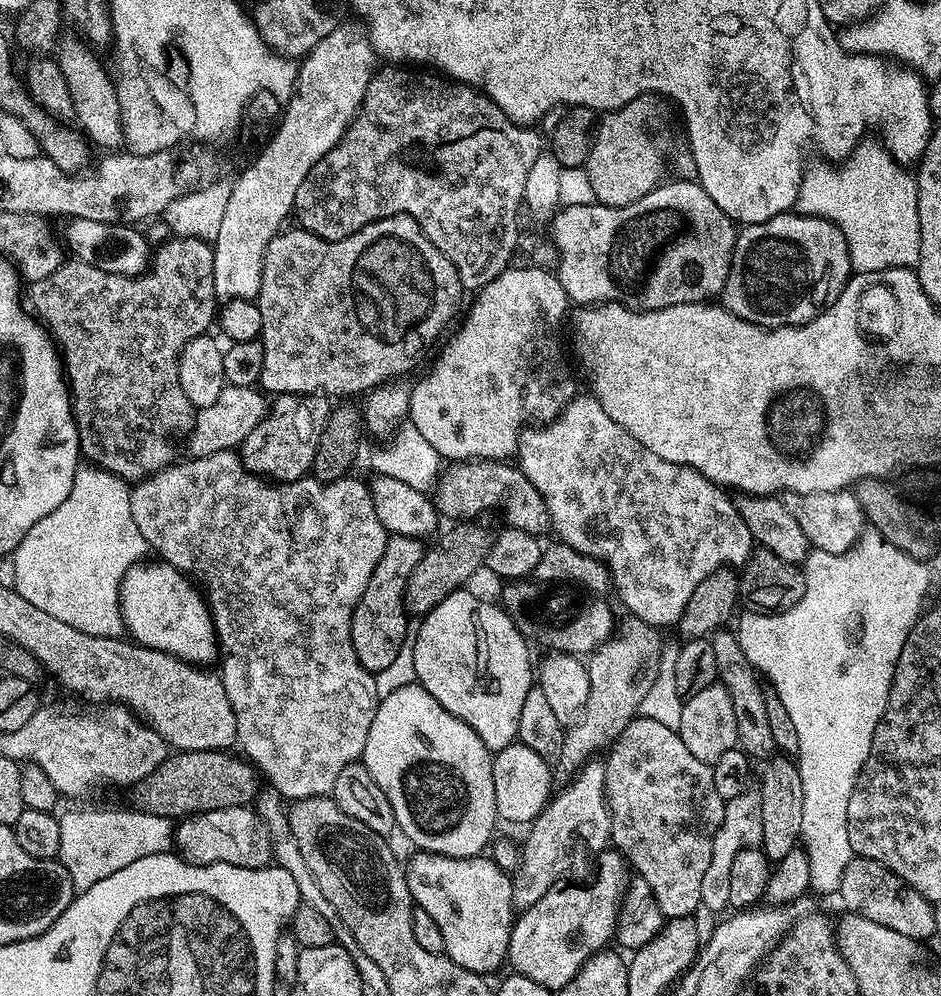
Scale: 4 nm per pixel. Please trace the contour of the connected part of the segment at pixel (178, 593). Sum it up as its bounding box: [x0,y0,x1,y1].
[120,562,218,665]

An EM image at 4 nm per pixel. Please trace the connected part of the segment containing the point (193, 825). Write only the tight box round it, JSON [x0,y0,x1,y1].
[178,807,273,868]

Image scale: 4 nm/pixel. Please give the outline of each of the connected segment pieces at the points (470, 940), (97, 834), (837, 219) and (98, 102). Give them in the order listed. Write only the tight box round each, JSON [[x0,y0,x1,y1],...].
[[404,852,514,974],[59,808,174,893],[795,143,920,273],[56,44,124,150]]

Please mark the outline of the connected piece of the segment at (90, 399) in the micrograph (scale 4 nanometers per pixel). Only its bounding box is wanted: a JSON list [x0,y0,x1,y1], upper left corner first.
[39,236,214,482]

